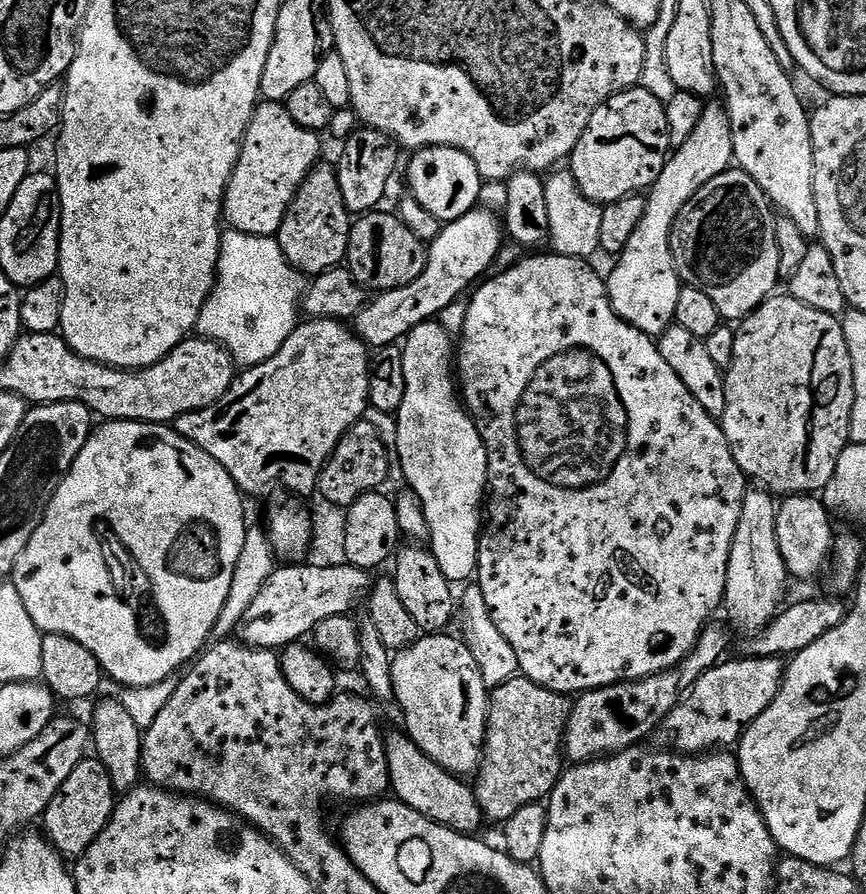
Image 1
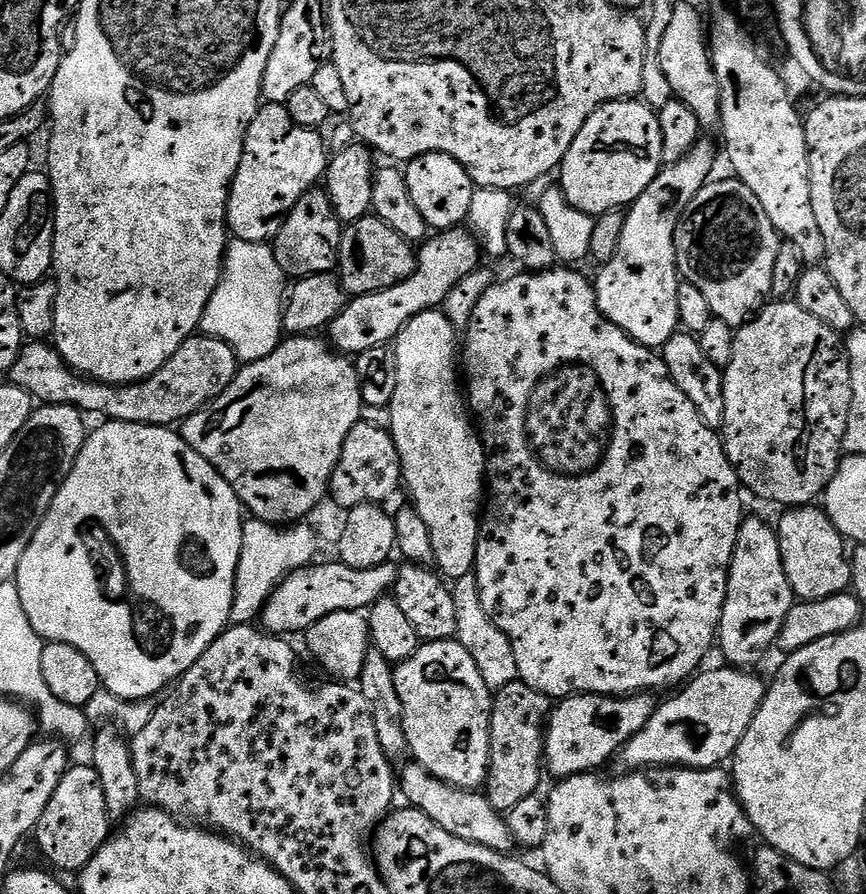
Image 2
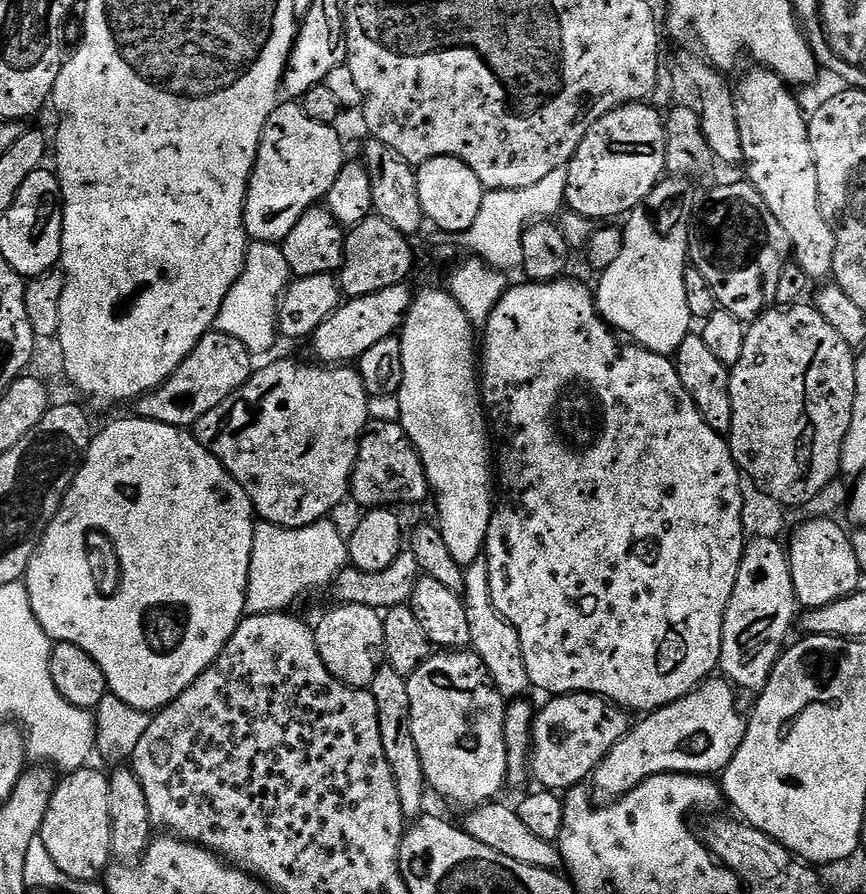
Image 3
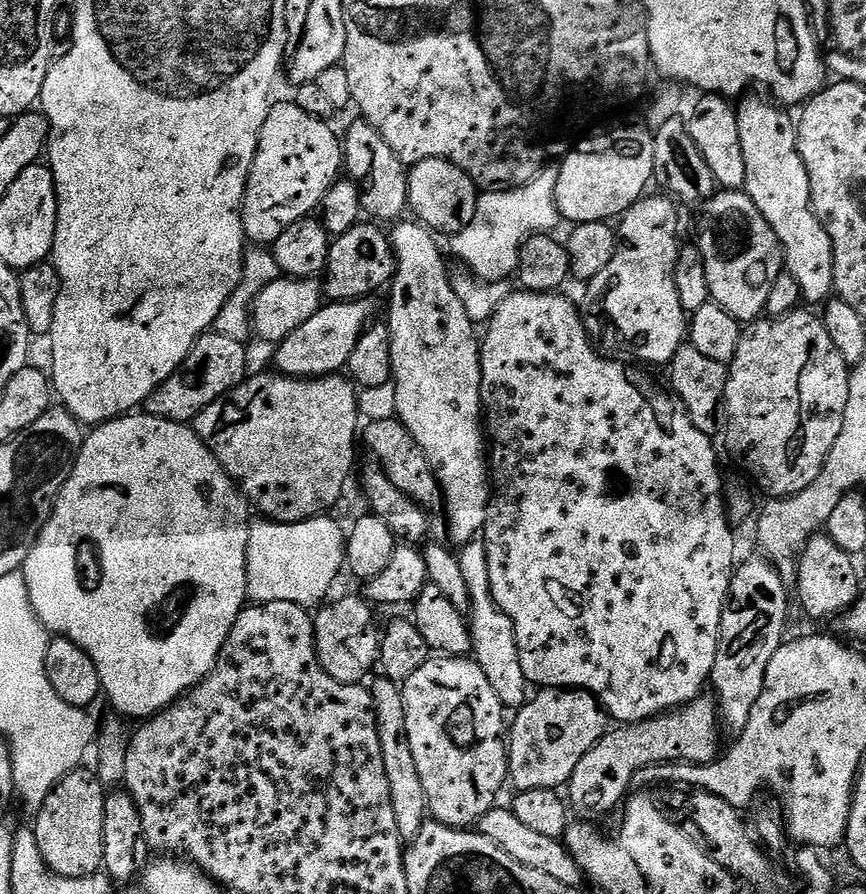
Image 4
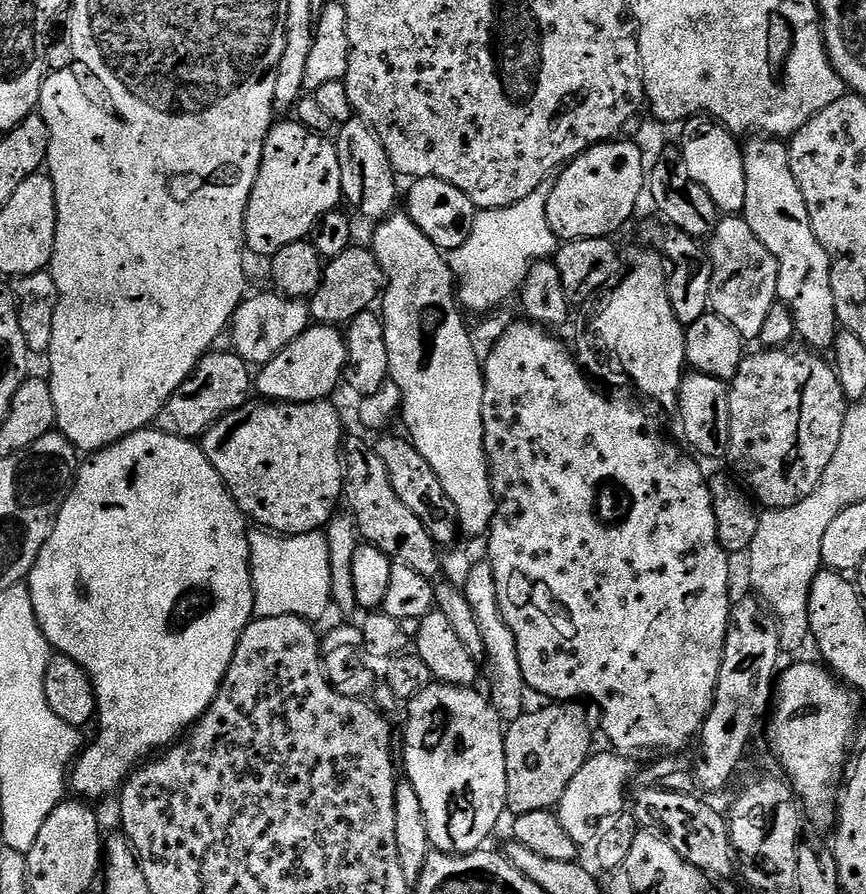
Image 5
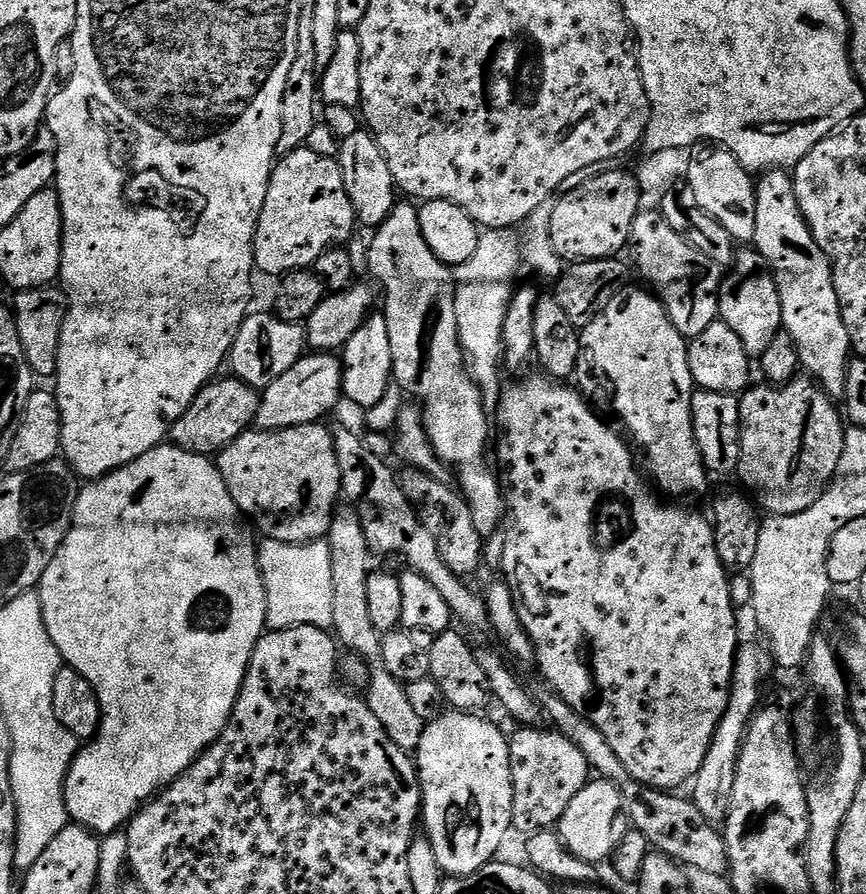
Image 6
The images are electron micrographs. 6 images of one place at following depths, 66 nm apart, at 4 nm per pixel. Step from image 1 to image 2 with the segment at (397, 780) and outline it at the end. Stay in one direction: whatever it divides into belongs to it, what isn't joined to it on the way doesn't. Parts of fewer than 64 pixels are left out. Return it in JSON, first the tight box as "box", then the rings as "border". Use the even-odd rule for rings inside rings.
{"box":[398,762,515,854],"border":[[[412,762],[409,765],[404,776],[402,772],[399,777],[398,784],[402,789],[403,799],[405,796],[408,799],[405,801],[411,807],[419,808],[432,821],[441,825],[447,833],[454,834],[455,837],[462,838],[464,841],[472,841],[505,854],[515,849],[515,839],[509,829],[507,819],[503,813],[497,811],[483,791],[455,788],[452,784],[447,784],[445,780],[431,776],[421,764]]]}

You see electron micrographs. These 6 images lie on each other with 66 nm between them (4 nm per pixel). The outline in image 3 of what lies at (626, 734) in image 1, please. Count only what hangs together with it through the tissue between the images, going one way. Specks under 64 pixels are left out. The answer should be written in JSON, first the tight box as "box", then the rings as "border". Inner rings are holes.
{"box":[530,692,630,790],"border":[[[570,692],[566,696],[552,696],[544,709],[535,715],[532,728],[530,772],[541,789],[567,790],[583,785],[595,773],[604,755],[628,733],[630,716],[625,709],[593,692]]]}

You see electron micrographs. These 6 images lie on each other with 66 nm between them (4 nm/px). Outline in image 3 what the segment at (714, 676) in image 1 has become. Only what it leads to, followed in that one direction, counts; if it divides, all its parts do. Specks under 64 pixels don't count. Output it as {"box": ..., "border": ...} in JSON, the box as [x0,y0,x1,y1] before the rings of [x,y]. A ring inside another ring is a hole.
{"box":[591,678,746,805],"border":[[[724,678],[716,679],[705,680],[678,702],[647,713],[641,724],[629,727],[628,733],[604,755],[604,761],[591,777],[597,805],[613,803],[646,778],[663,772],[687,772],[693,776],[723,773],[738,746],[742,746],[746,716],[740,713],[737,689]]]}

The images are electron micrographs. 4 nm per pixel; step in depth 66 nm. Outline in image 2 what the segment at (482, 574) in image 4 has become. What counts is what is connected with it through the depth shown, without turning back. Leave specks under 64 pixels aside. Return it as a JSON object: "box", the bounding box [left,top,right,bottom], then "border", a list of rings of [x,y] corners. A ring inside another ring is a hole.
{"box":[454,574,520,690],"border":[[[469,574],[455,581],[454,595],[456,597],[456,613],[458,614],[458,626],[456,627],[458,639],[466,650],[474,658],[482,678],[487,682],[489,688],[501,690],[510,683],[518,680],[520,675],[519,662],[516,660],[514,642],[497,626],[492,618],[492,613],[487,612],[480,597],[479,582],[475,575]]]}

